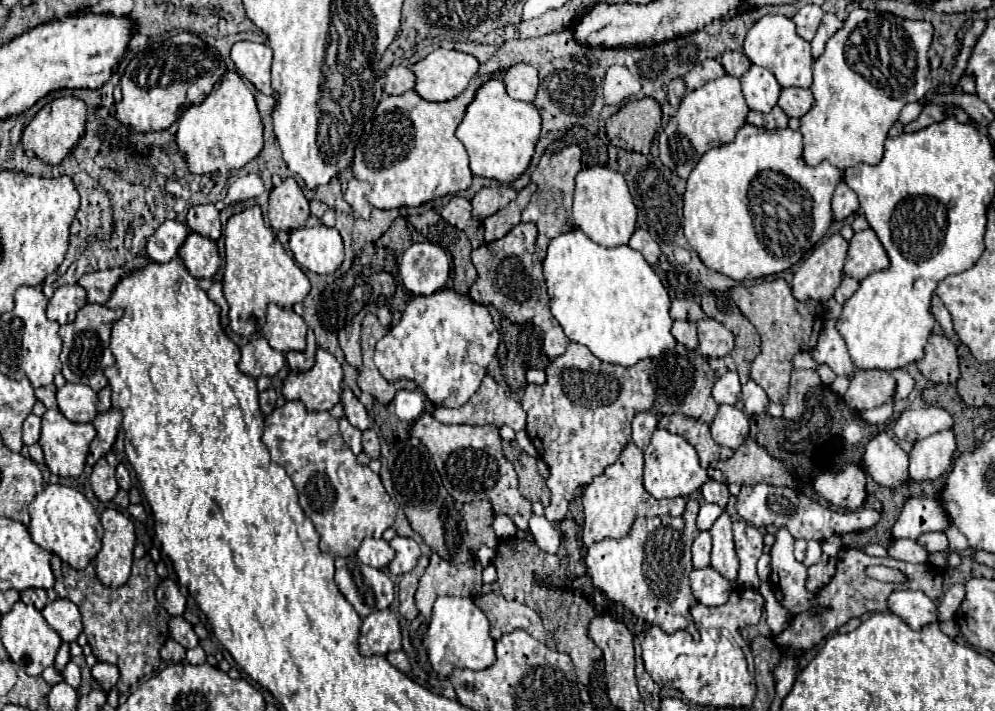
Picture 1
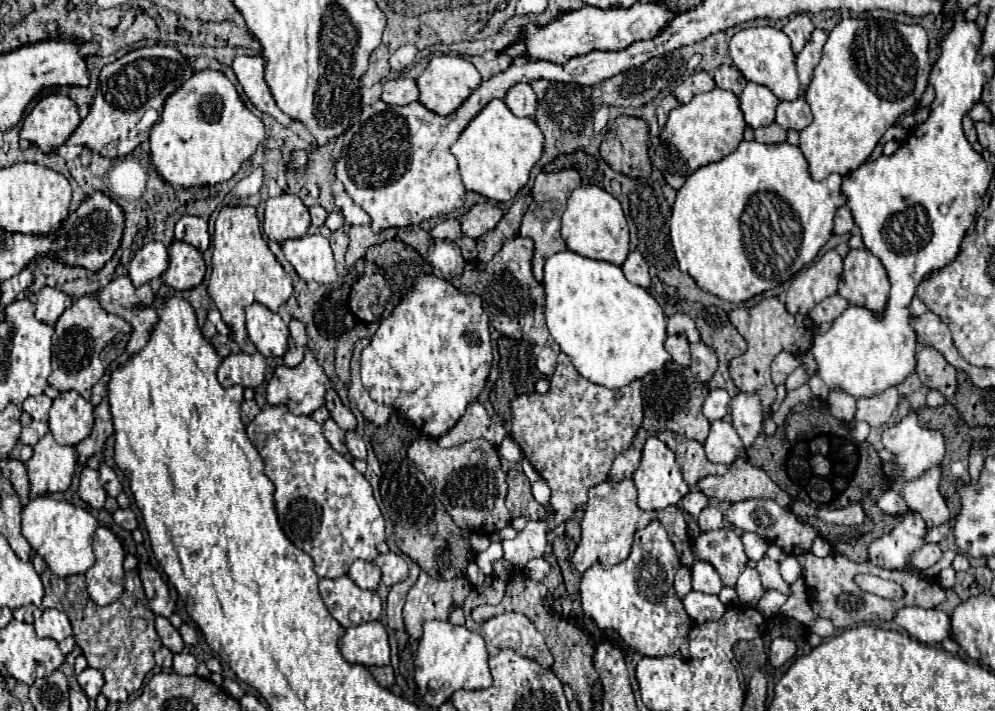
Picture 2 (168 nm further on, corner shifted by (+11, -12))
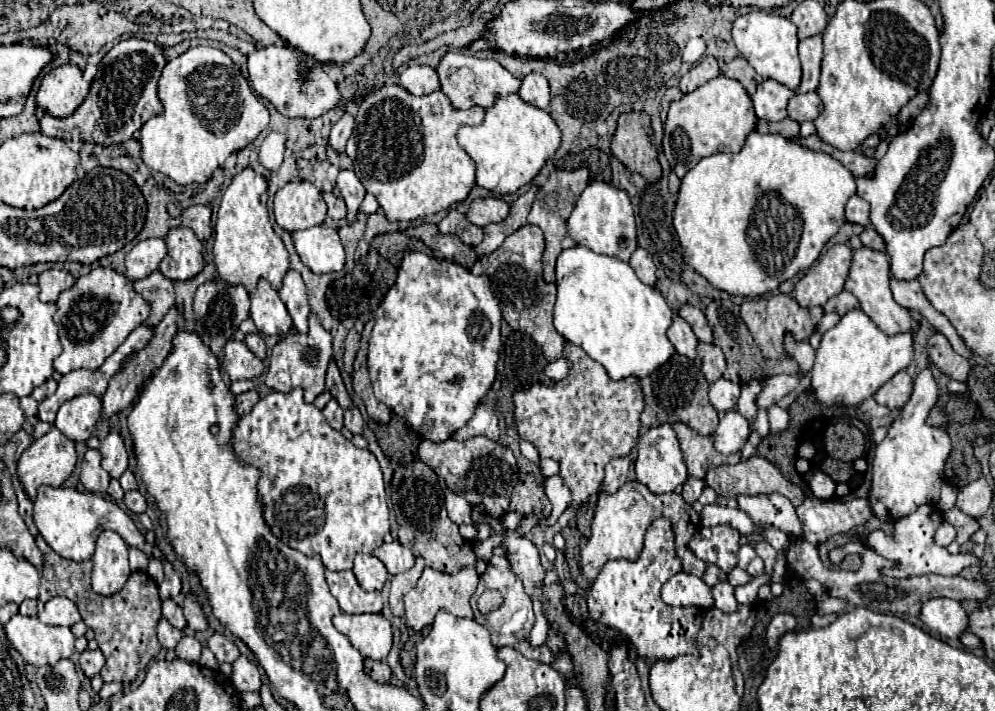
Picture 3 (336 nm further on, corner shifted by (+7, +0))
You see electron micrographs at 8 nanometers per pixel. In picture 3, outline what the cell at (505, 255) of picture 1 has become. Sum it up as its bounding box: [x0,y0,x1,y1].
[470,225,566,361]

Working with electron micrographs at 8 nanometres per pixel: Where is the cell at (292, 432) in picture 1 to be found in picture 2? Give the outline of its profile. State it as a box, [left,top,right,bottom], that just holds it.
[246,405,384,579]

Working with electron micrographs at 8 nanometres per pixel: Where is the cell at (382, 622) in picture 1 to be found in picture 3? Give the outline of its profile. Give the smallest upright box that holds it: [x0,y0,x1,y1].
[332,613,392,661]

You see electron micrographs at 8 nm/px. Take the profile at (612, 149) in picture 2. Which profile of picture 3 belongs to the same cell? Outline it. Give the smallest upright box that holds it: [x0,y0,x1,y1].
[610,111,662,183]

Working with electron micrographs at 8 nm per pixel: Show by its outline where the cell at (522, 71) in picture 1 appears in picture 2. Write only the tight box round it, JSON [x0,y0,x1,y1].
[504,83,536,117]

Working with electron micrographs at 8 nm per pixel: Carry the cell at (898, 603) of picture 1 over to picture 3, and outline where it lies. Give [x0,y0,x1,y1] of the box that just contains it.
[920,599,968,639]

